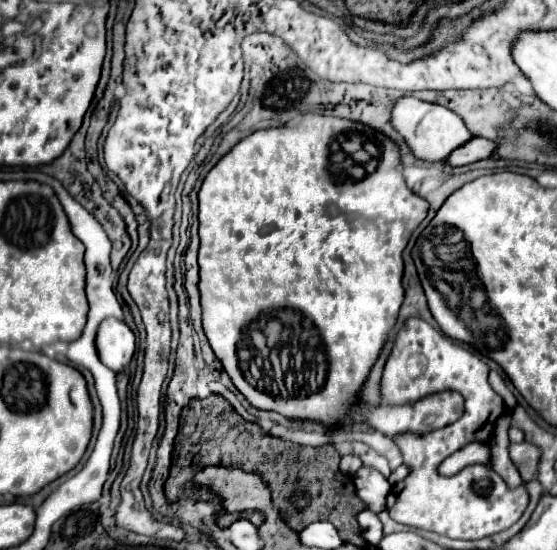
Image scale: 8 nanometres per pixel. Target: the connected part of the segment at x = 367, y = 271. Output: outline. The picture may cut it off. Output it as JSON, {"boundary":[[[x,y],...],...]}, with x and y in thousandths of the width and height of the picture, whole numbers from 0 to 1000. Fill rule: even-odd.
{"boundary":[[[544,209],[540,224],[530,231],[487,231],[451,242],[447,249],[433,253],[368,322],[361,347],[357,347],[357,529],[361,529],[361,558],[364,558],[364,598],[375,616],[379,635],[386,638],[390,653],[400,660],[404,675],[411,678],[422,704],[440,718],[440,725],[472,747],[497,747],[512,758],[537,758],[537,762],[566,762],[591,773],[605,769],[637,769],[637,765],[659,765],[673,784],[706,796],[724,787],[749,787],[767,791],[781,780],[792,780],[828,758],[828,722],[817,711],[795,711],[774,722],[756,725],[752,733],[738,736],[716,736],[716,740],[695,740],[695,736],[673,736],[673,740],[648,740],[637,744],[637,715],[652,700],[659,678],[666,675],[673,653],[680,649],[680,638],[688,635],[688,624],[695,616],[698,598],[713,584],[716,558],[724,551],[724,471],[720,460],[738,431],[738,424],[749,416],[749,409],[767,395],[770,369],[745,355],[731,333],[724,315],[716,311],[716,264],[702,256],[695,245],[655,231],[648,224],[627,220],[627,216],[601,216],[583,209]],[[630,253],[659,260],[670,253],[670,264],[684,275],[673,285],[677,311],[659,318],[648,329],[634,329],[634,322],[616,318],[616,267],[627,264]]]}

